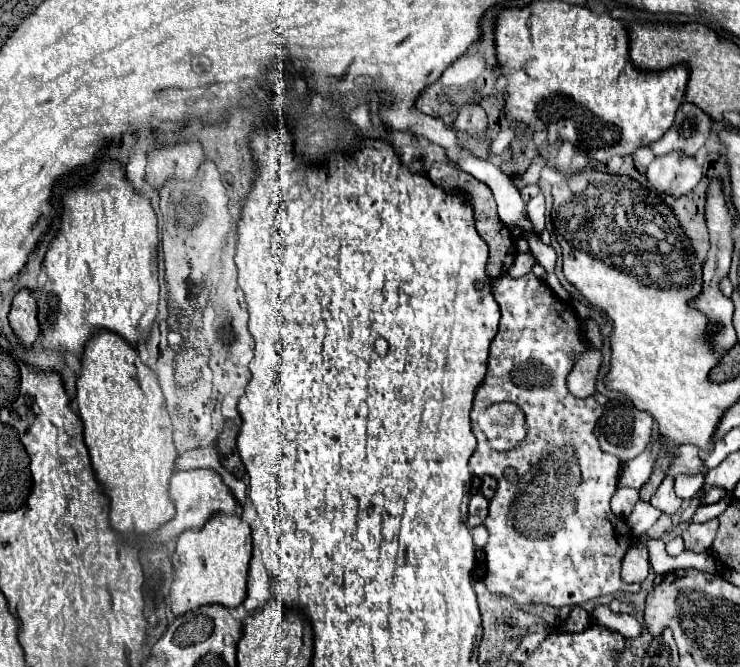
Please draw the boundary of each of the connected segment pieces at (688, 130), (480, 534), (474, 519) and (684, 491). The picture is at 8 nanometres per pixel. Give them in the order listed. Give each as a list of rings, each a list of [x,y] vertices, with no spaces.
[[[684,103],[682,109],[676,113],[674,125],[664,133],[662,139],[650,145],[654,157],[678,151],[688,157],[694,157],[696,151],[706,143],[710,135],[712,121],[708,121],[708,115],[700,111],[698,107]]]
[[[476,525],[472,529],[472,537],[474,537],[474,545],[476,549],[482,549],[488,543],[488,529],[484,525]]]
[[[472,495],[470,507],[468,507],[468,525],[474,527],[476,523],[484,523],[488,515],[488,499],[484,495]]]
[[[698,471],[698,473],[692,473],[692,475],[676,475],[676,481],[674,481],[674,489],[676,489],[676,495],[682,497],[682,499],[690,499],[698,493],[698,489],[702,487],[704,483],[704,473]]]

